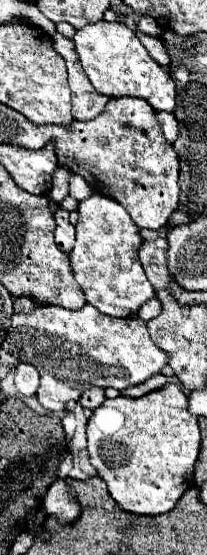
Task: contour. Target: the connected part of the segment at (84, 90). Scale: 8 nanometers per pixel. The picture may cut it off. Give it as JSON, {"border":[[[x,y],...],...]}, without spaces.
{"border":[[[55,32],[51,36],[53,48],[63,56],[69,72],[69,88],[73,94],[73,118],[75,120],[93,120],[99,112],[103,112],[105,104],[109,102],[107,96],[93,90],[93,84],[89,82],[87,74],[81,68],[79,56],[75,52],[75,44],[71,38],[65,38],[63,34]]]}

